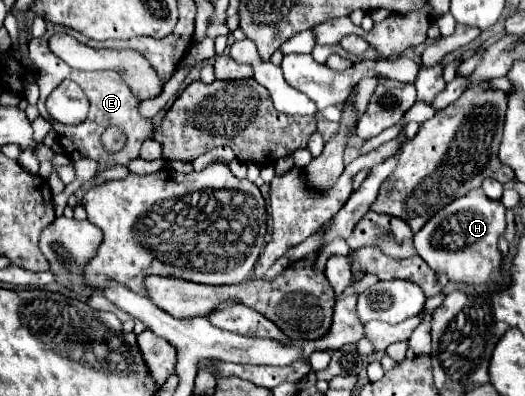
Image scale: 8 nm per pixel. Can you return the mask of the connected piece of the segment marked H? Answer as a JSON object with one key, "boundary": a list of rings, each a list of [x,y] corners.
{"boundary":[[[473,189],[461,199],[449,203],[435,213],[419,233],[415,233],[415,249],[433,271],[445,271],[449,281],[483,285],[501,277],[501,253],[497,241],[505,231],[505,207],[501,201],[489,199],[483,189]]]}

